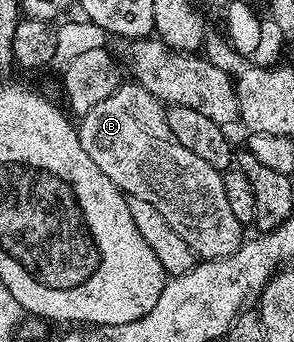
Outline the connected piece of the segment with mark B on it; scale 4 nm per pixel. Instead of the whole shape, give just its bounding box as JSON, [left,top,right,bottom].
[78,82,242,260]

